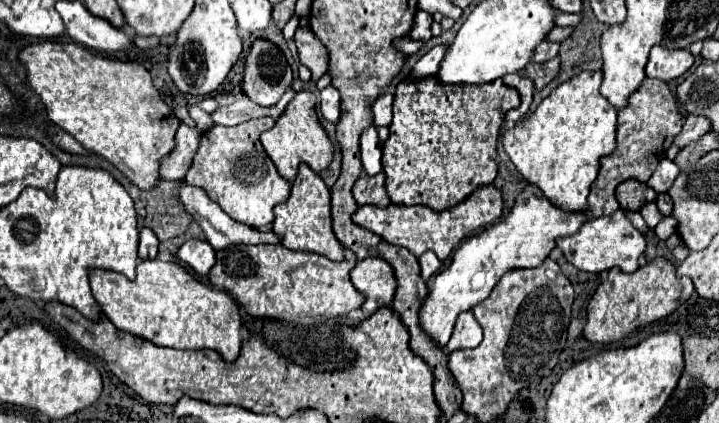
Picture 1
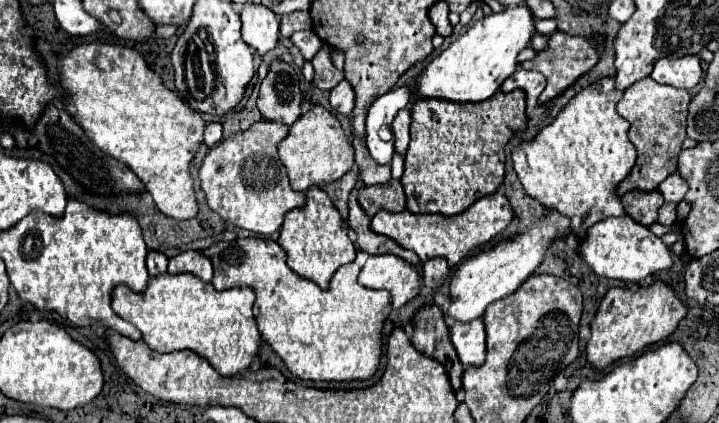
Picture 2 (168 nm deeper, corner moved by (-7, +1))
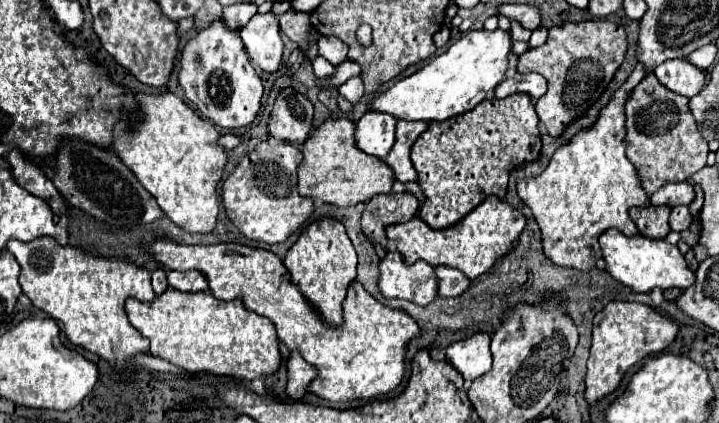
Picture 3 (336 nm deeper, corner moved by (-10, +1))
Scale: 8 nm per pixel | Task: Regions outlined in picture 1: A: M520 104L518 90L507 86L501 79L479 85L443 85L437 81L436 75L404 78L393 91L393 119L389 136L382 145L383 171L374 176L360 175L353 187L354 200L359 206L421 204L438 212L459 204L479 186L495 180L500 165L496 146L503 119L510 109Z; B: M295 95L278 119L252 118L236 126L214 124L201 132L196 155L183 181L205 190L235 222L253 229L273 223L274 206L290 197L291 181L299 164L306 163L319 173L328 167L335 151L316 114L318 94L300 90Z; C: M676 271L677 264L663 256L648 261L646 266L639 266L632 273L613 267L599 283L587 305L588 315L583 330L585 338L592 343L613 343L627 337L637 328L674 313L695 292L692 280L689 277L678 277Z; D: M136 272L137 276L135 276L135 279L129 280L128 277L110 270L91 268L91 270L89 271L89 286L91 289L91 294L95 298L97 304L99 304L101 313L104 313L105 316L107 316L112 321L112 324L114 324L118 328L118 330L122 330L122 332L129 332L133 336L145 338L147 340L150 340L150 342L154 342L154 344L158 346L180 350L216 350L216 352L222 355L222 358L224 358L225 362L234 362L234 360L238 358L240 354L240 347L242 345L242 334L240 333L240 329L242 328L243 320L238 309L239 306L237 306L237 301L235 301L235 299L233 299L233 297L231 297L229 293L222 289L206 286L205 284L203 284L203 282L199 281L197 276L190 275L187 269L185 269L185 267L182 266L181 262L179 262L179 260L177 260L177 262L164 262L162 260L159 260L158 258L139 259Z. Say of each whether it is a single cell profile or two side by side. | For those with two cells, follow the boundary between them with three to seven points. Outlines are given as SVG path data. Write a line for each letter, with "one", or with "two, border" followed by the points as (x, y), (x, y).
A: two, border (383, 171), (384, 189), (391, 202)
B: two, border (276, 119), (258, 139), (277, 171), (290, 181)
C: one
D: one

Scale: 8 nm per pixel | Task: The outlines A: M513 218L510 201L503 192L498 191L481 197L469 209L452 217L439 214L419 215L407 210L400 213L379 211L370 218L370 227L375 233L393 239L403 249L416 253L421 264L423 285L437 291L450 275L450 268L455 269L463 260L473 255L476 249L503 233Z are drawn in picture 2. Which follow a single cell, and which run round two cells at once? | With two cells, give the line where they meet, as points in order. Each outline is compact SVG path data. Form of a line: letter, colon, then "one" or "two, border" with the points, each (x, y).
A: two, border (421, 264), (429, 258), (442, 256), (450, 267)

